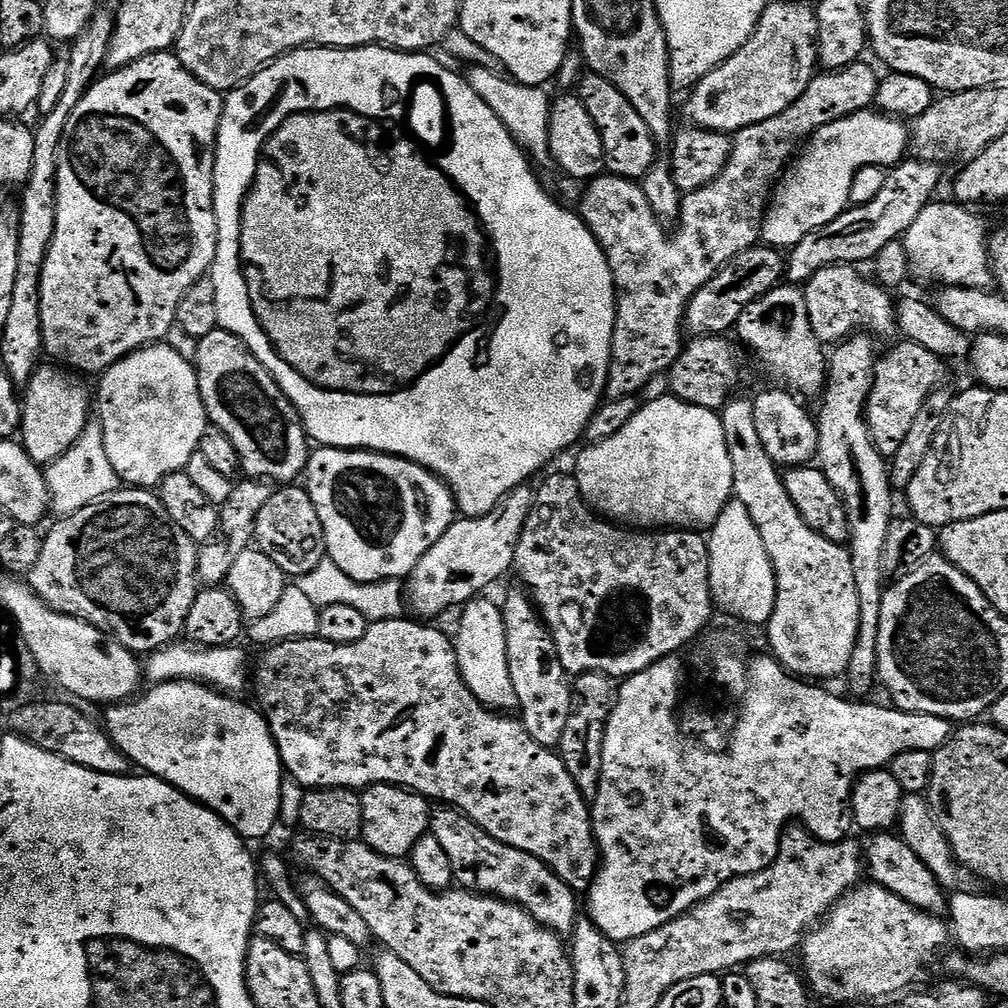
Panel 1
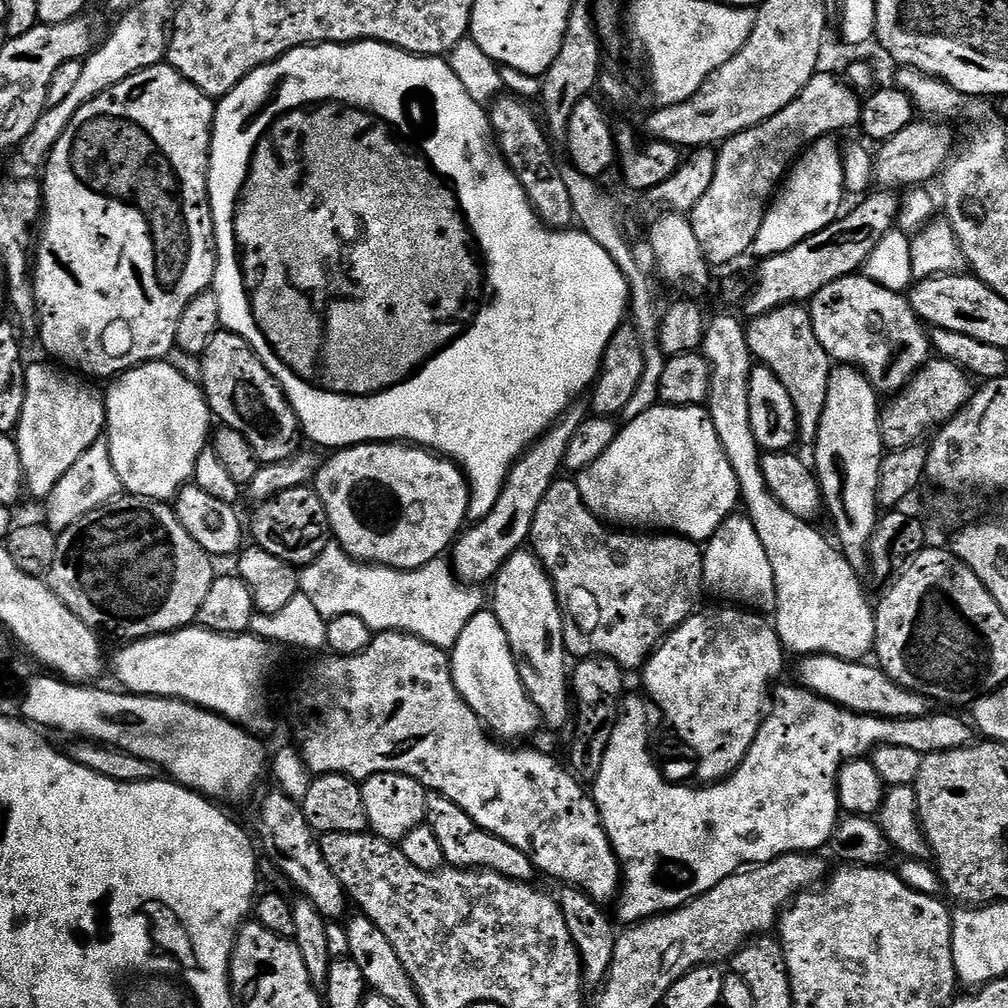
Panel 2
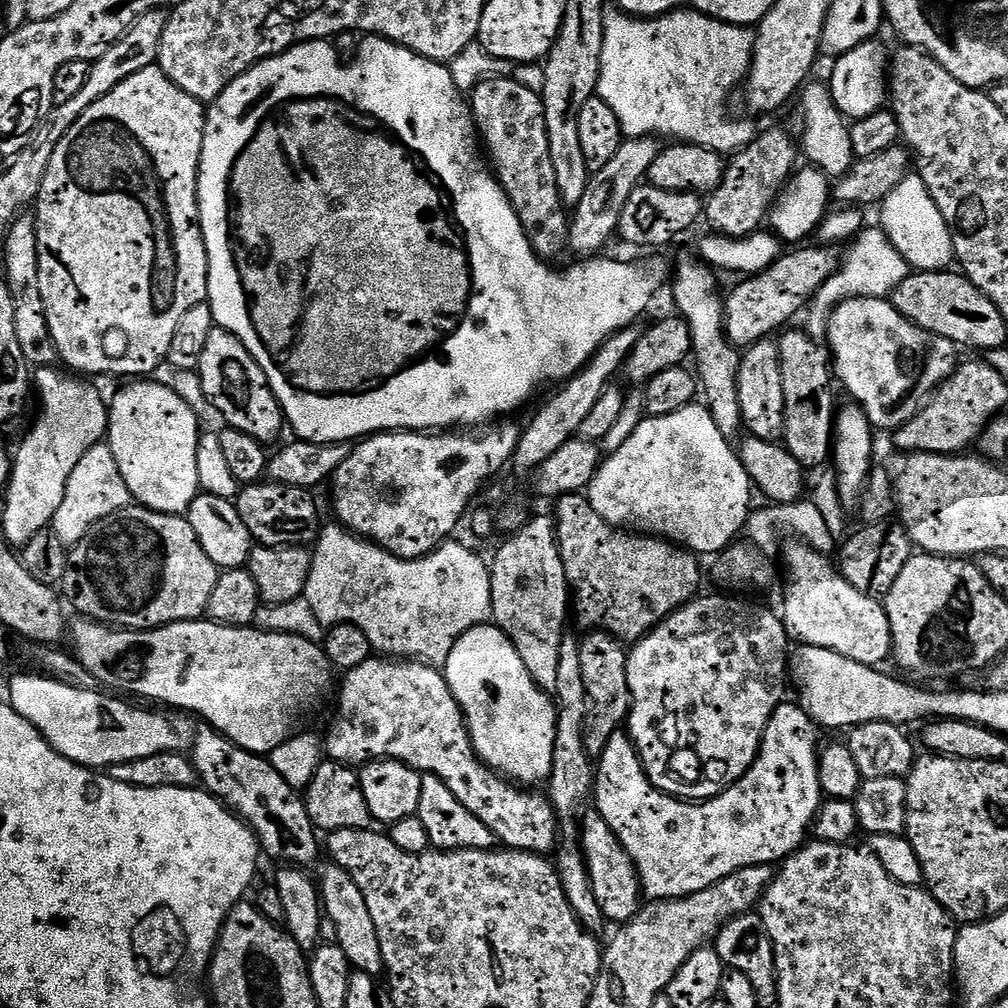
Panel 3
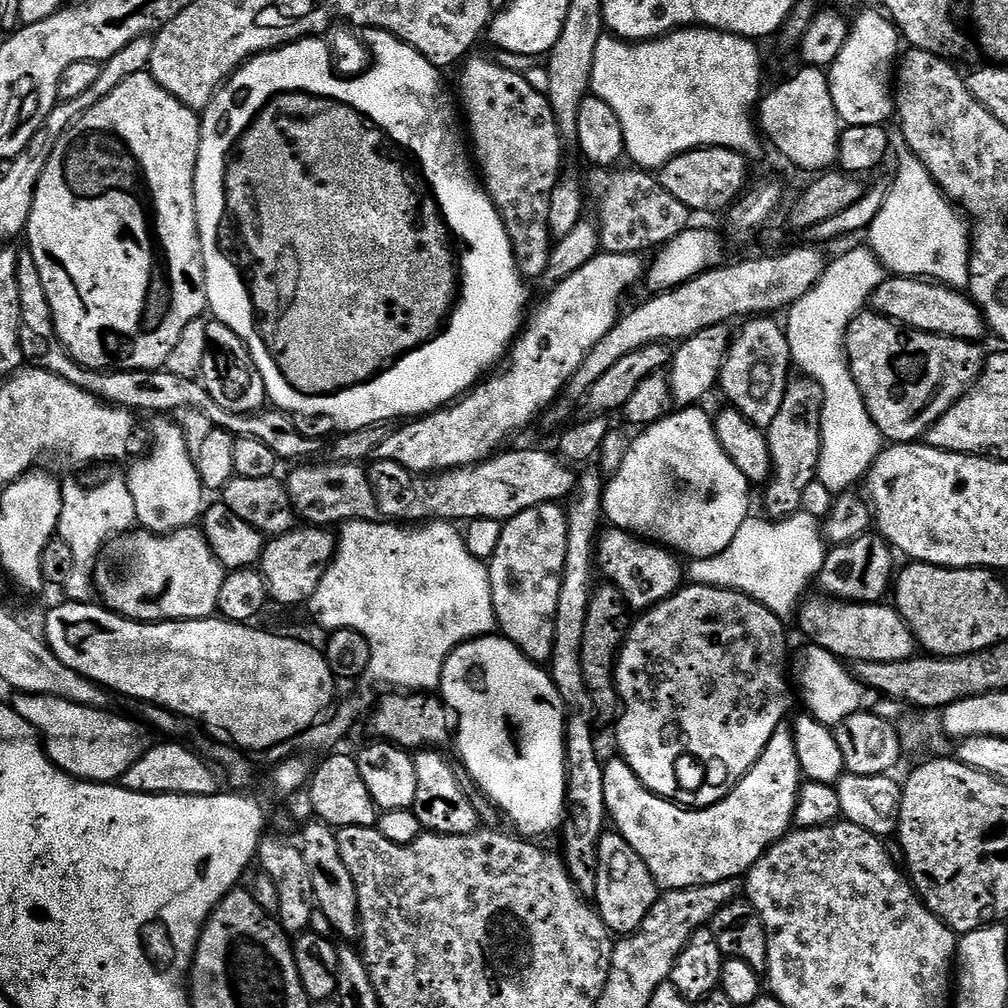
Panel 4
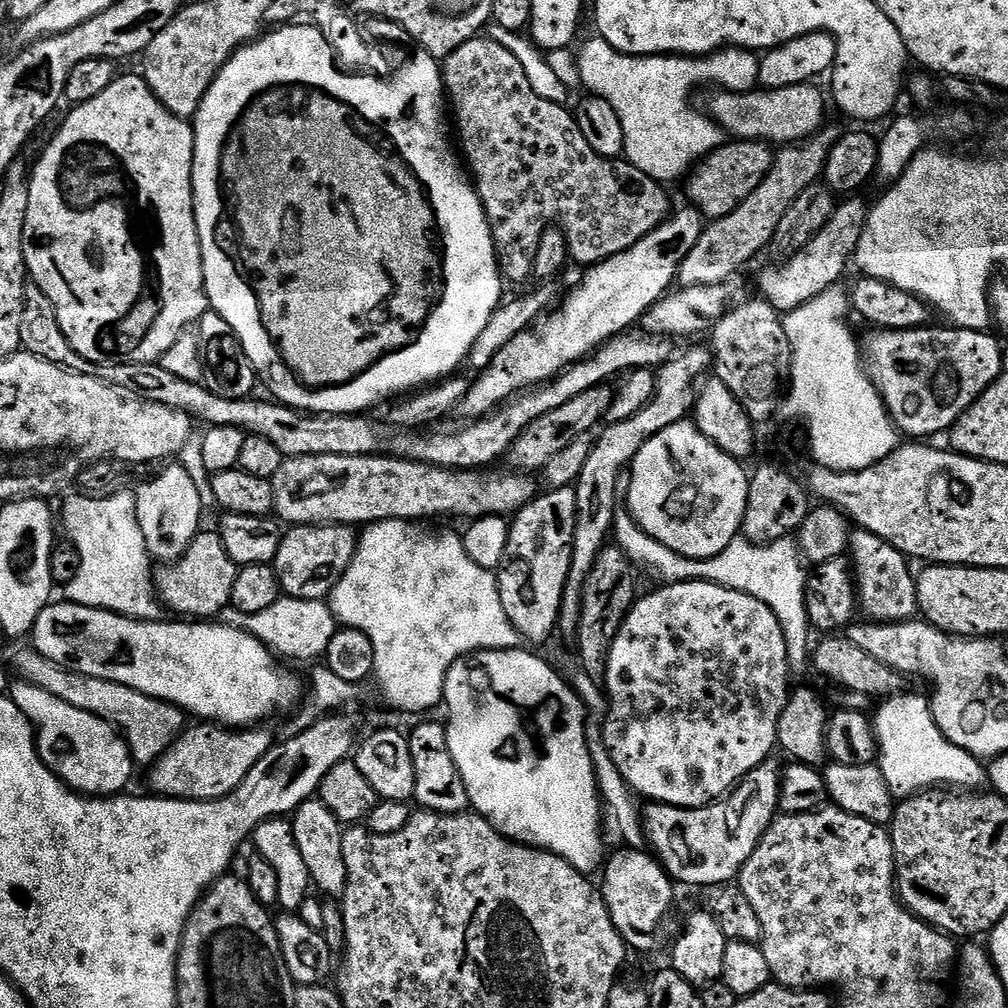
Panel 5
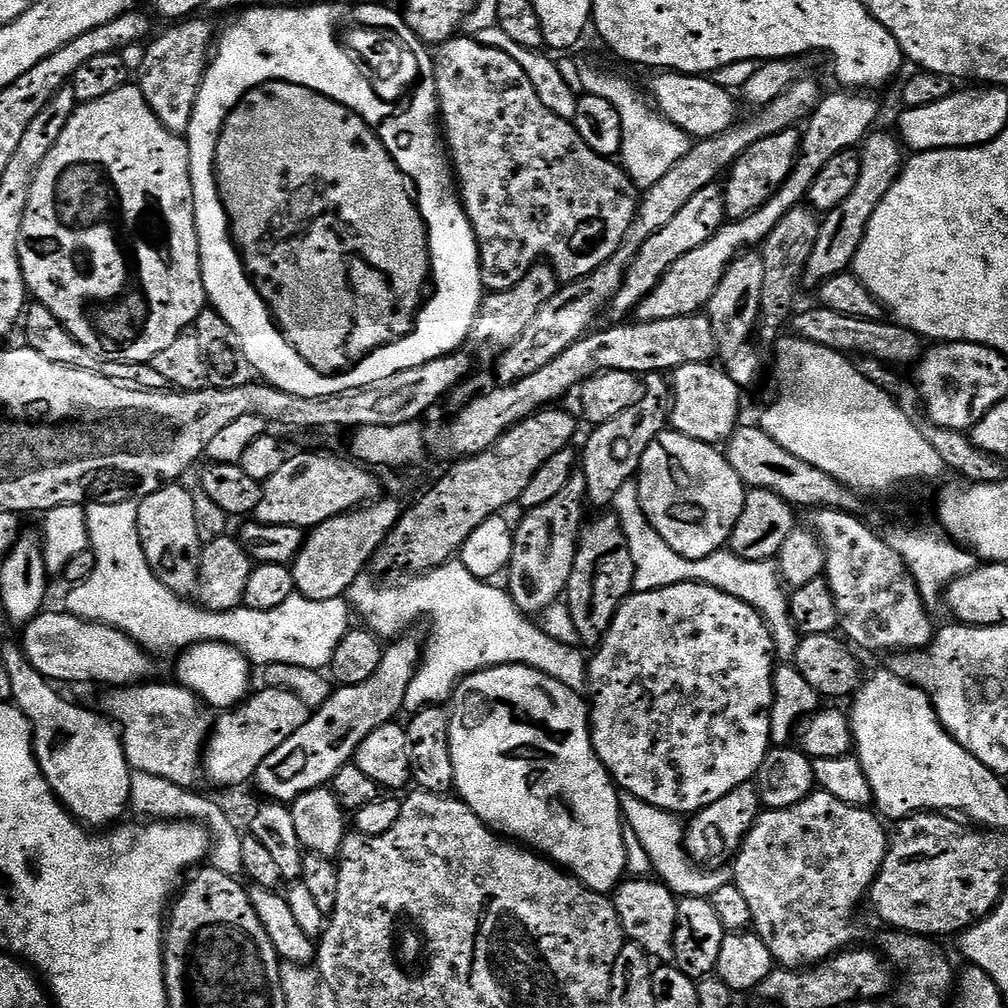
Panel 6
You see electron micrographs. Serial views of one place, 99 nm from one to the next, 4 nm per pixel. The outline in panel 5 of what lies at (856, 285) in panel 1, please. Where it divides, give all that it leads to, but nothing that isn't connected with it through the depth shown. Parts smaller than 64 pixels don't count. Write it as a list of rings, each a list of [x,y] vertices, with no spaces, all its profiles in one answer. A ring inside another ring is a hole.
[[[955,326],[932,327],[872,330],[862,340],[864,370],[878,390],[892,423],[903,435],[905,432],[908,438],[928,438],[924,436],[947,433],[952,424],[958,422],[961,414],[970,410],[976,399],[998,378],[1006,358],[1006,352],[1000,349],[1001,341],[991,331],[975,332]]]

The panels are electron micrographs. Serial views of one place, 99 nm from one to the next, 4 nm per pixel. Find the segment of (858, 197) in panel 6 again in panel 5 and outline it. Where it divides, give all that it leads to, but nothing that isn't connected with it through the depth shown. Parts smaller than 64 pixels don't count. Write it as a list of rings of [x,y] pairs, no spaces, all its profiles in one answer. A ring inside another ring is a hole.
[[[848,198],[837,203],[834,214],[810,242],[791,259],[777,263],[777,268],[764,268],[760,272],[759,295],[768,301],[768,305],[781,314],[798,310],[806,302],[818,298],[826,290],[837,287],[841,283],[848,263],[853,263],[856,248],[866,235],[868,228],[869,201]]]

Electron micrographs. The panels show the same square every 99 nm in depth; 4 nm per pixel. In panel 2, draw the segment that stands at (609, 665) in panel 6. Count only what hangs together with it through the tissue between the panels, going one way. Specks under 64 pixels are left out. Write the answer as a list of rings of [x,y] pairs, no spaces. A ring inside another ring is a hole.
[[[743,606],[720,607],[724,608],[693,612],[657,646],[642,669],[647,699],[654,708],[656,703],[669,734],[689,748],[693,760],[674,761],[671,775],[680,778],[683,772],[693,772],[701,785],[728,779],[746,758],[769,711],[770,689],[786,657],[776,625],[767,615]]]

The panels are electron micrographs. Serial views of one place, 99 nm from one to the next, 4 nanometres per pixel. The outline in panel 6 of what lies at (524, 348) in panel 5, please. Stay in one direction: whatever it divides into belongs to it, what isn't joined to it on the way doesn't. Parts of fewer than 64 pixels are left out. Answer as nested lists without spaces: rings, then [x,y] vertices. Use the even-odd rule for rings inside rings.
[[[715,183],[706,186],[706,190],[698,190],[698,194],[694,194],[694,198],[690,198],[690,202],[686,202],[686,206],[682,206],[682,210],[674,214],[674,218],[670,218],[668,225],[647,240],[642,250],[638,250],[635,262],[628,267],[622,286],[612,299],[610,312],[616,318],[627,317],[624,316],[627,312],[628,315],[635,313],[636,307],[655,290],[668,268],[674,266],[674,262],[678,262],[682,254],[690,254],[690,250],[702,246],[702,242],[706,242],[725,223],[723,187]]]

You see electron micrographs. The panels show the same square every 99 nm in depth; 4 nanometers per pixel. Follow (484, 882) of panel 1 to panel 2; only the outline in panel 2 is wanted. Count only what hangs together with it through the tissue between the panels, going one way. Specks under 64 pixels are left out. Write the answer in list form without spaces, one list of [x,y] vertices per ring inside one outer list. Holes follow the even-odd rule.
[[[436,792],[428,794],[428,814],[426,822],[434,830],[438,843],[442,845],[445,865],[469,870],[487,870],[509,876],[511,880],[531,881],[534,869],[530,858],[522,850],[510,846],[502,838],[482,830],[450,798],[439,796]]]

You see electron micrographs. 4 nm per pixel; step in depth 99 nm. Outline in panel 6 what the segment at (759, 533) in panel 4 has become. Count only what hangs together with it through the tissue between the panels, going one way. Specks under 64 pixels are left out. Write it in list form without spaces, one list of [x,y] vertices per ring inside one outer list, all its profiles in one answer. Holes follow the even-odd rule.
[[[635,479],[626,482],[622,490],[614,498],[611,507],[620,520],[622,530],[626,534],[626,542],[630,546],[630,554],[634,558],[633,589],[637,592],[649,592],[675,584],[709,584],[750,606],[760,612],[771,632],[772,641],[775,643],[776,659],[779,663],[793,663],[800,635],[792,624],[788,612],[788,597],[783,580],[776,568],[775,561],[743,560],[738,554],[727,550],[717,550],[706,558],[691,560],[682,558],[650,526],[646,514],[642,510],[640,501],[640,485]]]

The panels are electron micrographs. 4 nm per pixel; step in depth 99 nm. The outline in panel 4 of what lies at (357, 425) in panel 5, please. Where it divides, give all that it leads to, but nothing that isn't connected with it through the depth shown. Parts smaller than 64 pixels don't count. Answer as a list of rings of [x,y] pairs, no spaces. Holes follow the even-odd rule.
[[[27,250],[21,251],[18,255],[18,302],[20,303],[20,345],[22,346],[22,354],[24,355],[25,361],[27,361],[27,363],[31,365],[31,367],[41,368],[42,370],[46,370],[50,374],[60,376],[63,380],[70,381],[70,383],[74,386],[78,386],[82,390],[86,390],[92,396],[97,396],[99,400],[104,401],[104,403],[106,404],[110,404],[117,408],[122,408],[125,410],[131,410],[133,413],[136,414],[141,414],[140,412],[160,412],[156,414],[174,414],[178,410],[181,410],[183,407],[193,408],[196,411],[201,411],[202,414],[204,414],[206,418],[210,420],[213,428],[221,428],[222,430],[226,430],[231,436],[235,437],[241,436],[242,438],[254,438],[257,442],[263,442],[265,446],[270,446],[270,450],[274,450],[277,461],[280,462],[284,462],[284,460],[296,460],[292,462],[300,462],[303,461],[305,458],[312,458],[312,455],[314,455],[315,452],[318,451],[320,448],[319,442],[316,440],[311,440],[311,438],[308,437],[307,434],[304,433],[298,425],[296,425],[299,423],[297,423],[297,421],[293,419],[293,417],[289,415],[289,413],[279,410],[271,410],[272,412],[268,412],[269,410],[261,410],[259,412],[247,412],[246,414],[231,412],[230,410],[226,410],[222,406],[218,406],[218,402],[214,402],[214,398],[210,398],[210,394],[208,393],[208,391],[206,391],[206,389],[204,389],[204,385],[199,379],[191,380],[190,378],[178,378],[178,374],[170,374],[167,370],[161,370],[158,368],[151,368],[150,370],[134,370],[133,372],[121,372],[119,370],[101,370],[99,368],[83,368],[75,360],[75,358],[71,356],[71,354],[68,352],[68,349],[64,347],[63,342],[60,341],[60,339],[58,338],[58,334],[56,333],[56,327],[54,326],[54,318],[52,317],[52,311],[50,310],[50,302],[46,298],[46,289],[42,287],[42,274],[38,274],[38,266],[34,262],[32,253]]]

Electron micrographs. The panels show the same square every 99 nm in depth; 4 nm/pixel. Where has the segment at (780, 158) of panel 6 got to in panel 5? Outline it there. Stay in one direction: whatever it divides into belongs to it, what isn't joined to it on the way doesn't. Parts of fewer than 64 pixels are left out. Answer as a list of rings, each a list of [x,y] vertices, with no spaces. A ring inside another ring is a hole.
[[[738,140],[725,142],[705,156],[687,173],[688,200],[705,221],[711,222],[733,212],[770,174],[774,152],[763,140]]]

